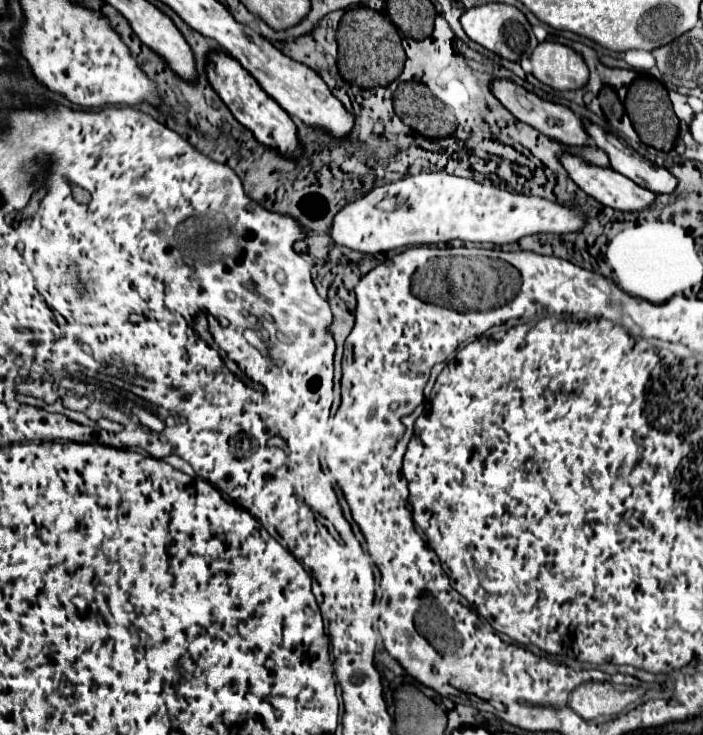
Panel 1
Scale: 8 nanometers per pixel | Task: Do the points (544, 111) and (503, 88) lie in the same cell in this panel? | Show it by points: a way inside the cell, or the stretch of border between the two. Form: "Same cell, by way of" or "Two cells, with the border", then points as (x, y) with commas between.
Same cell, by way of (532, 117)

